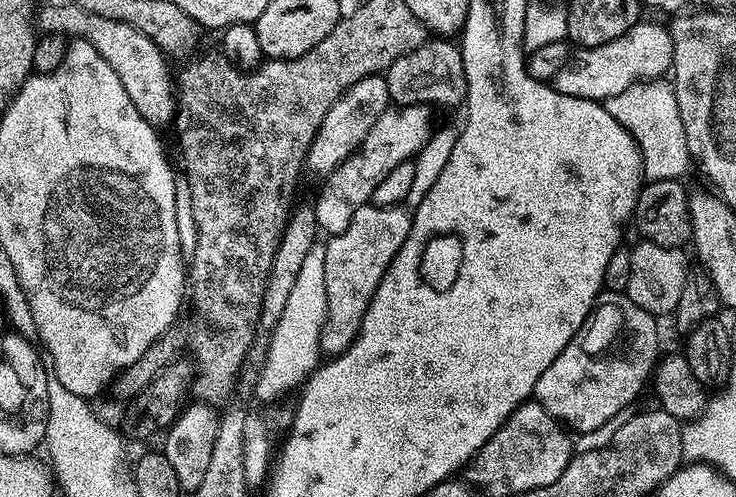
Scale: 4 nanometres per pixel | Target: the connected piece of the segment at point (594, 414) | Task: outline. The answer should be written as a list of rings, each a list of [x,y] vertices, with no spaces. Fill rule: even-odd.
[[[612,294],[607,298],[609,300],[601,299],[597,303],[578,334],[570,338],[566,350],[562,350],[562,354],[558,354],[558,358],[546,366],[542,378],[538,378],[536,383],[535,403],[544,407],[573,433],[596,432],[603,424],[610,423],[623,408],[630,407],[635,402],[636,395],[643,390],[644,383],[649,383],[662,352],[662,345],[658,342],[656,317],[651,312],[642,310],[642,306],[635,304],[627,294]]]

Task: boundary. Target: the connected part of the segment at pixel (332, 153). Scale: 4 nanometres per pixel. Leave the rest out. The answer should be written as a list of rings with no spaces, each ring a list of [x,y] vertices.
[[[383,75],[367,76],[354,82],[354,86],[346,89],[334,102],[334,106],[326,110],[326,118],[322,118],[322,126],[308,151],[307,167],[321,174],[333,172],[347,156],[353,155],[363,145],[374,122],[382,118],[382,114],[388,111],[391,104],[388,82]]]

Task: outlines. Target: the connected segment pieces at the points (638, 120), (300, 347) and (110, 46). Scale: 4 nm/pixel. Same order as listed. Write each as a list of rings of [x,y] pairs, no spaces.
[[[667,79],[639,80],[626,86],[622,94],[614,94],[602,101],[604,109],[634,138],[644,163],[645,181],[680,180],[690,165],[688,143],[682,126],[682,114],[678,114],[676,89]]]
[[[318,242],[310,246],[306,259],[295,280],[293,288],[282,310],[282,318],[270,330],[268,353],[264,356],[264,365],[260,368],[260,377],[256,380],[256,396],[260,400],[274,400],[284,395],[290,388],[296,389],[313,372],[322,360],[320,334],[326,316],[326,250]]]
[[[75,2],[44,4],[41,8],[39,5],[34,12],[34,24],[41,33],[58,32],[88,40],[90,46],[94,46],[94,50],[106,58],[114,74],[122,78],[122,86],[126,86],[130,102],[134,102],[138,114],[142,114],[142,118],[146,118],[146,122],[150,122],[153,128],[164,130],[171,122],[172,115],[178,112],[178,92],[174,87],[174,76],[168,73],[169,61],[160,47],[134,26],[114,18],[102,18],[102,14],[90,14]]]

